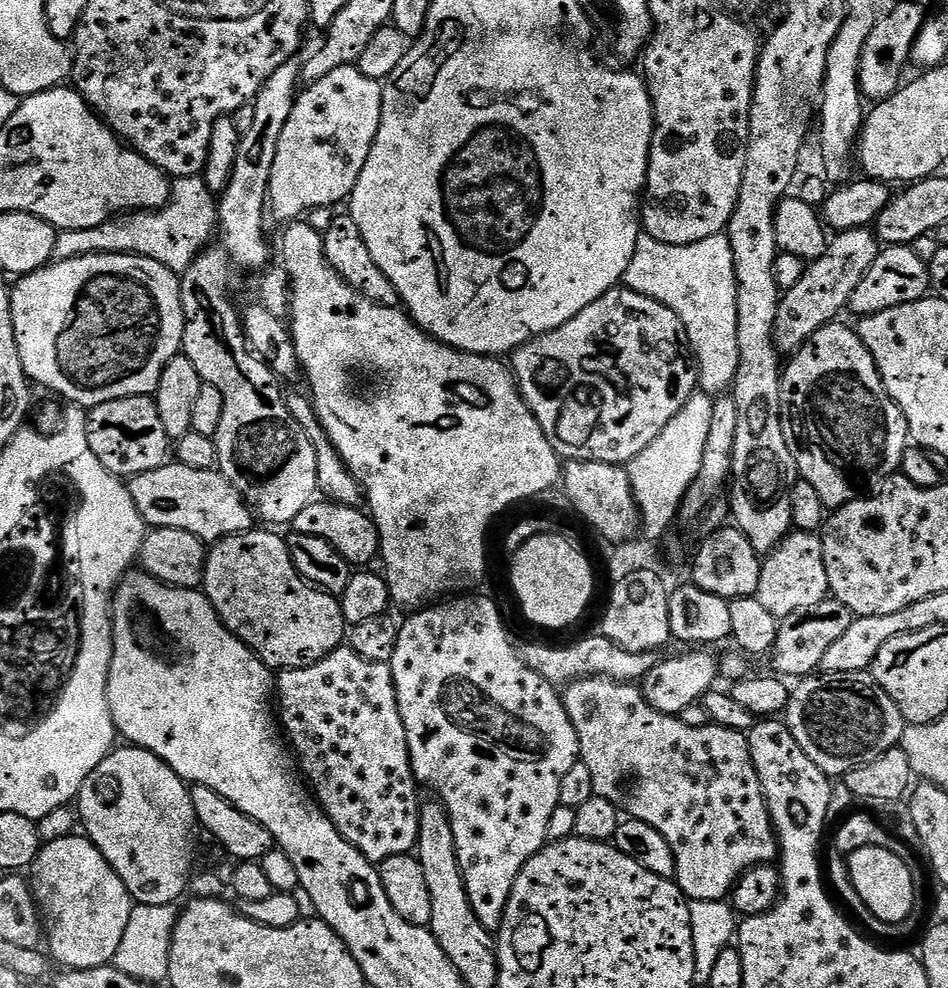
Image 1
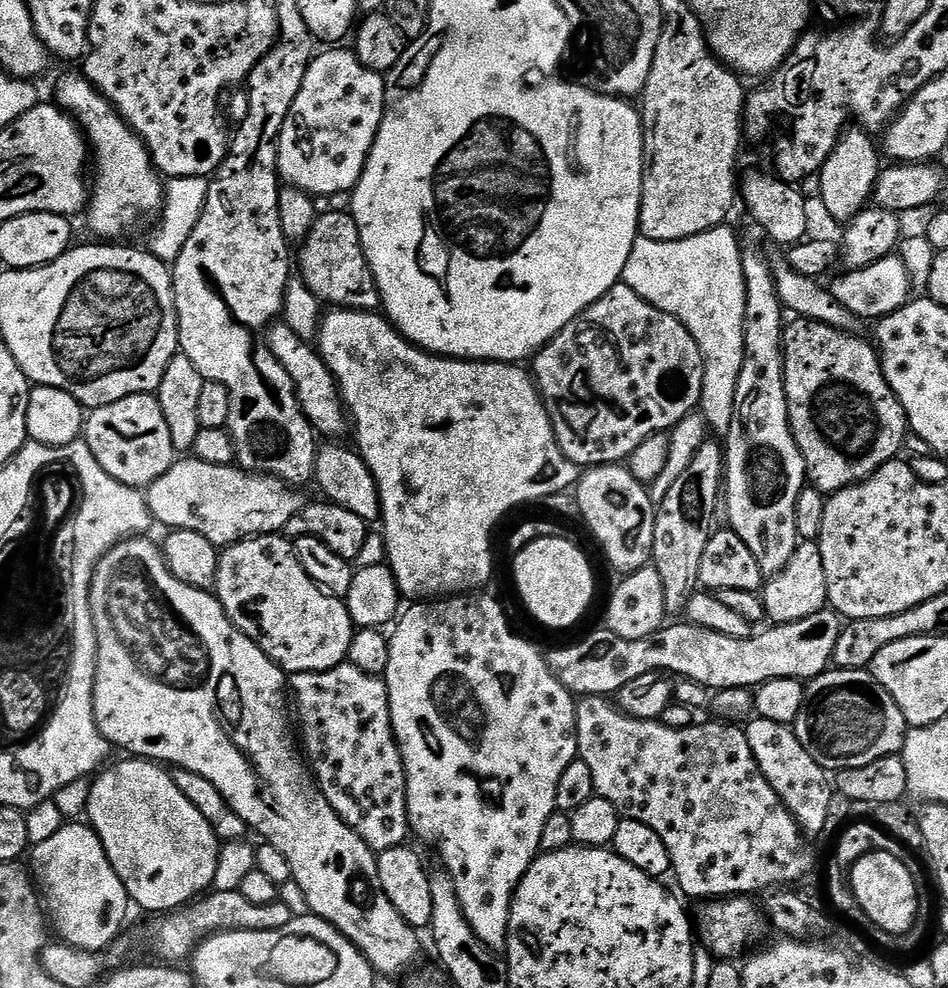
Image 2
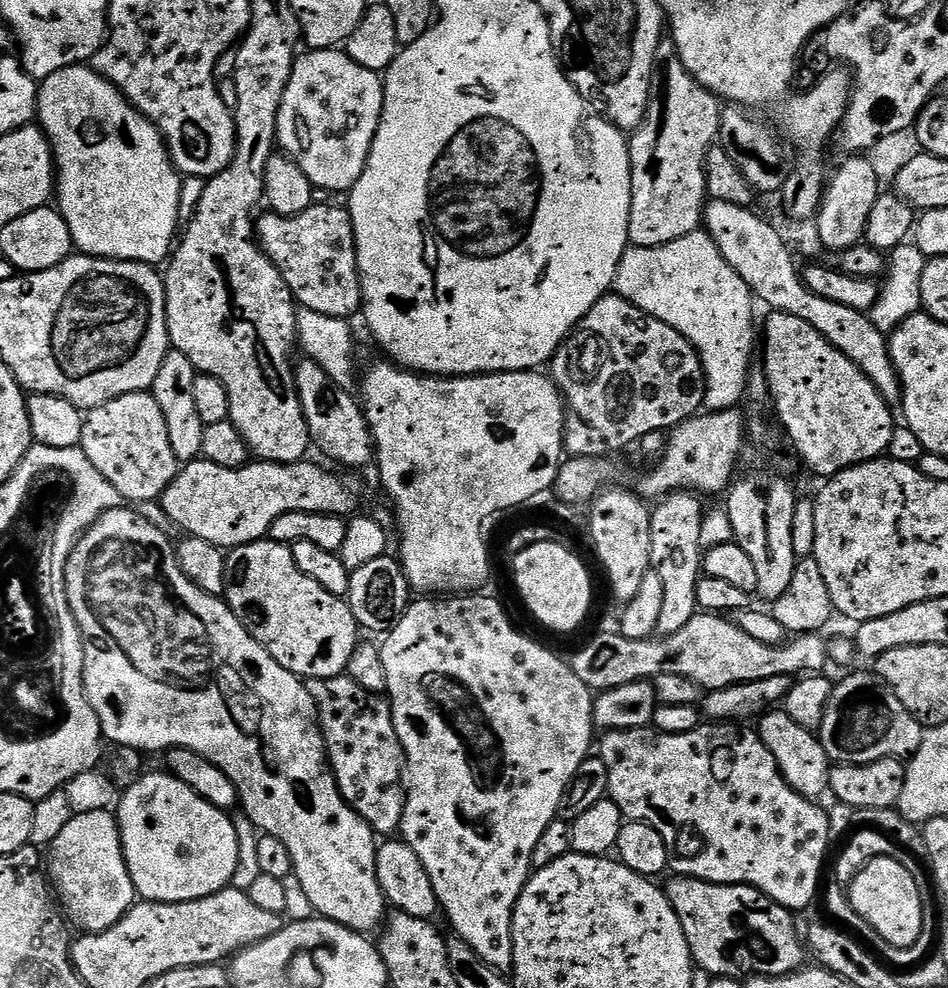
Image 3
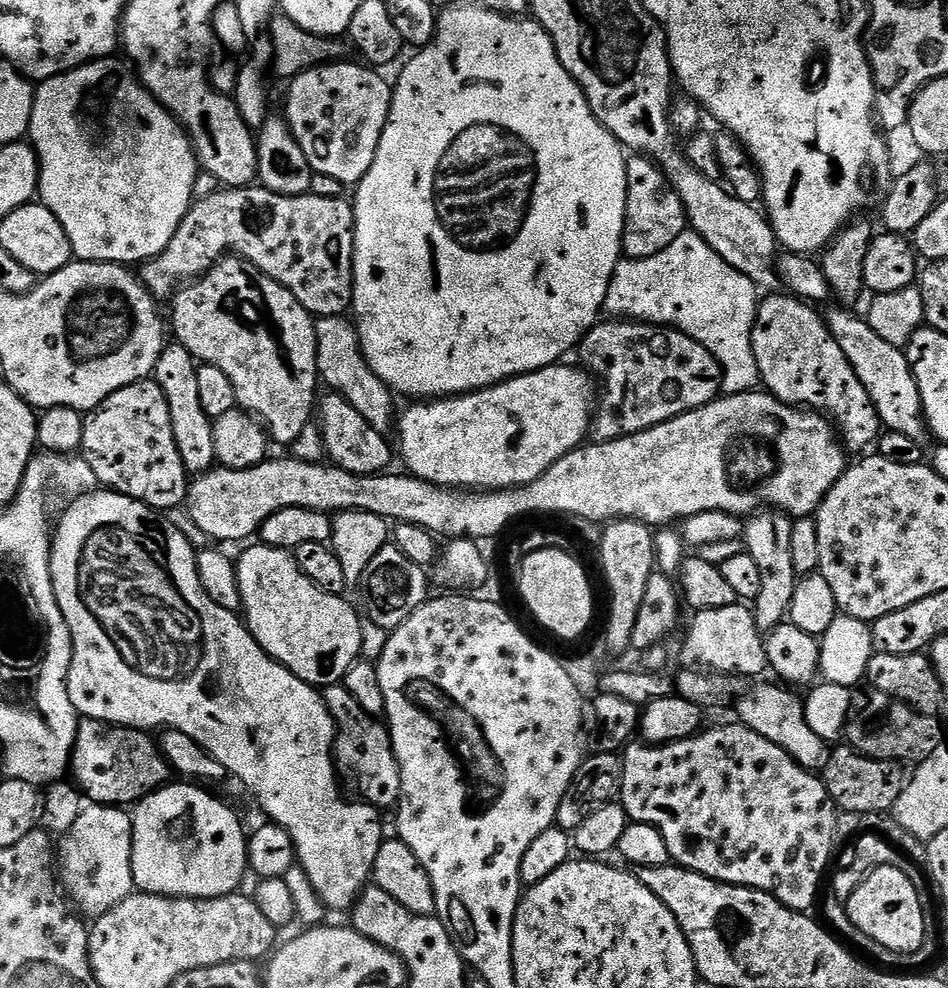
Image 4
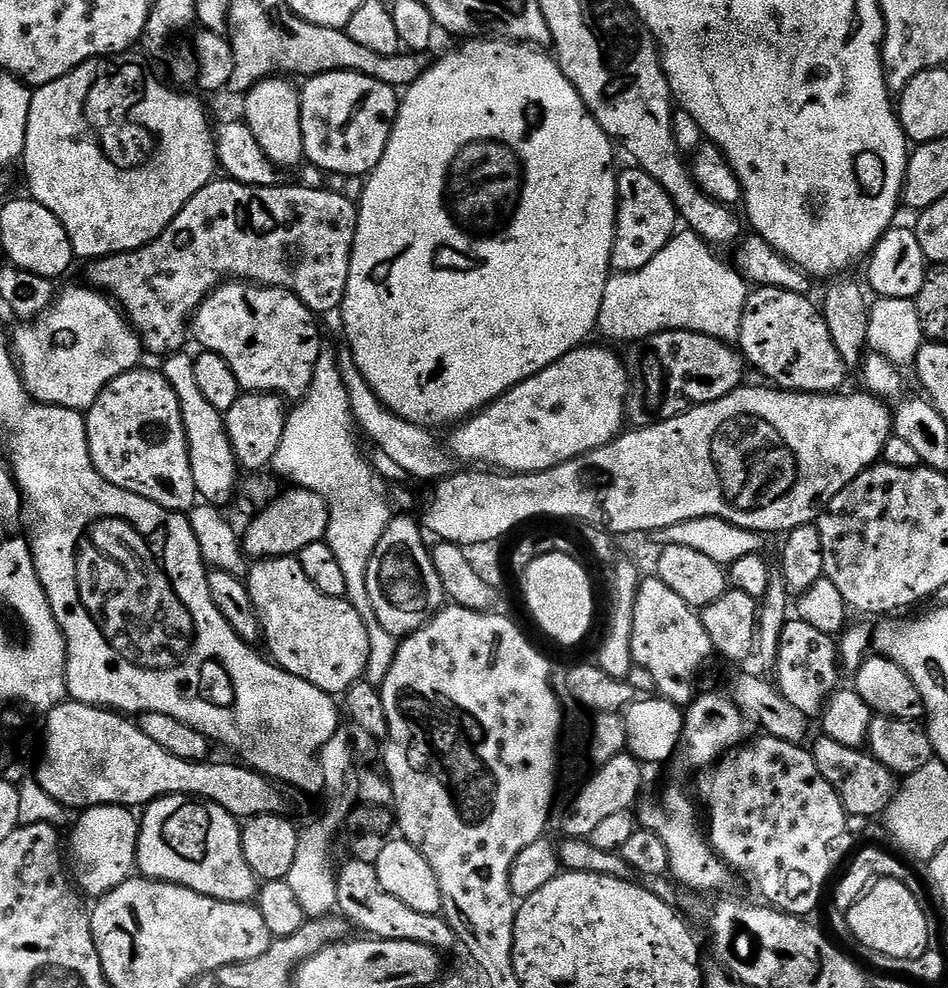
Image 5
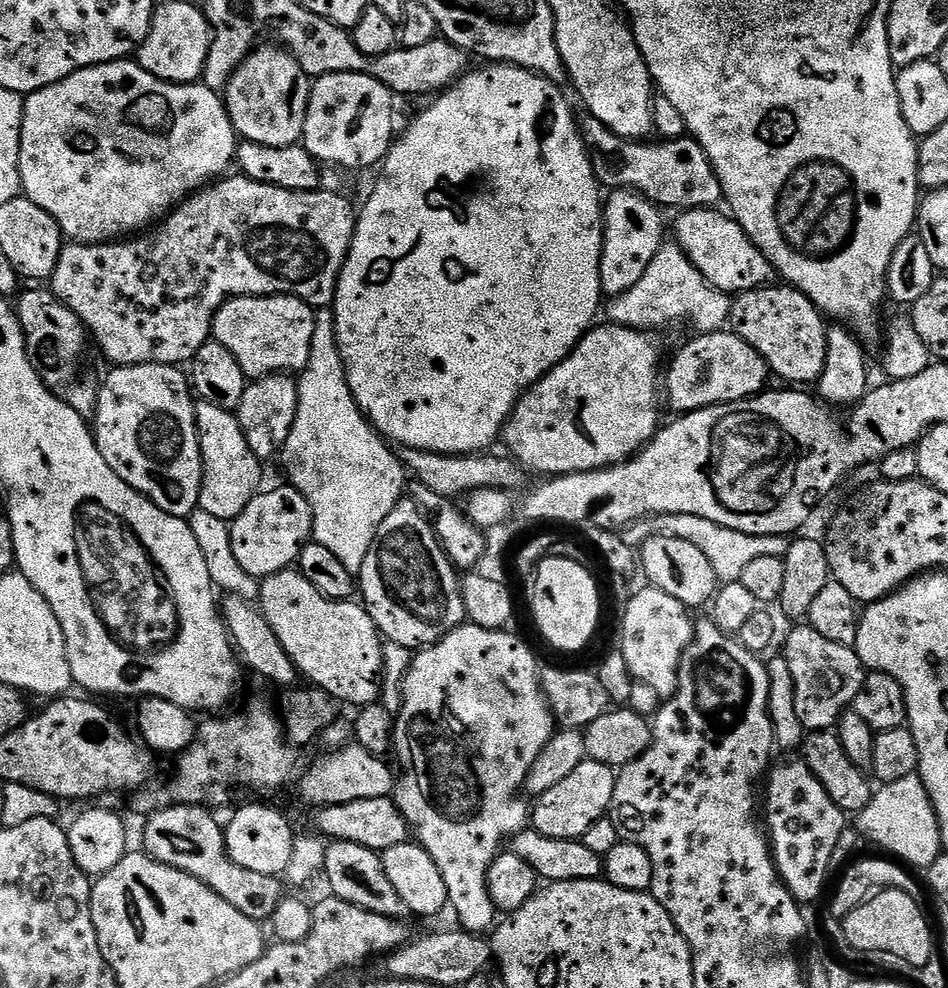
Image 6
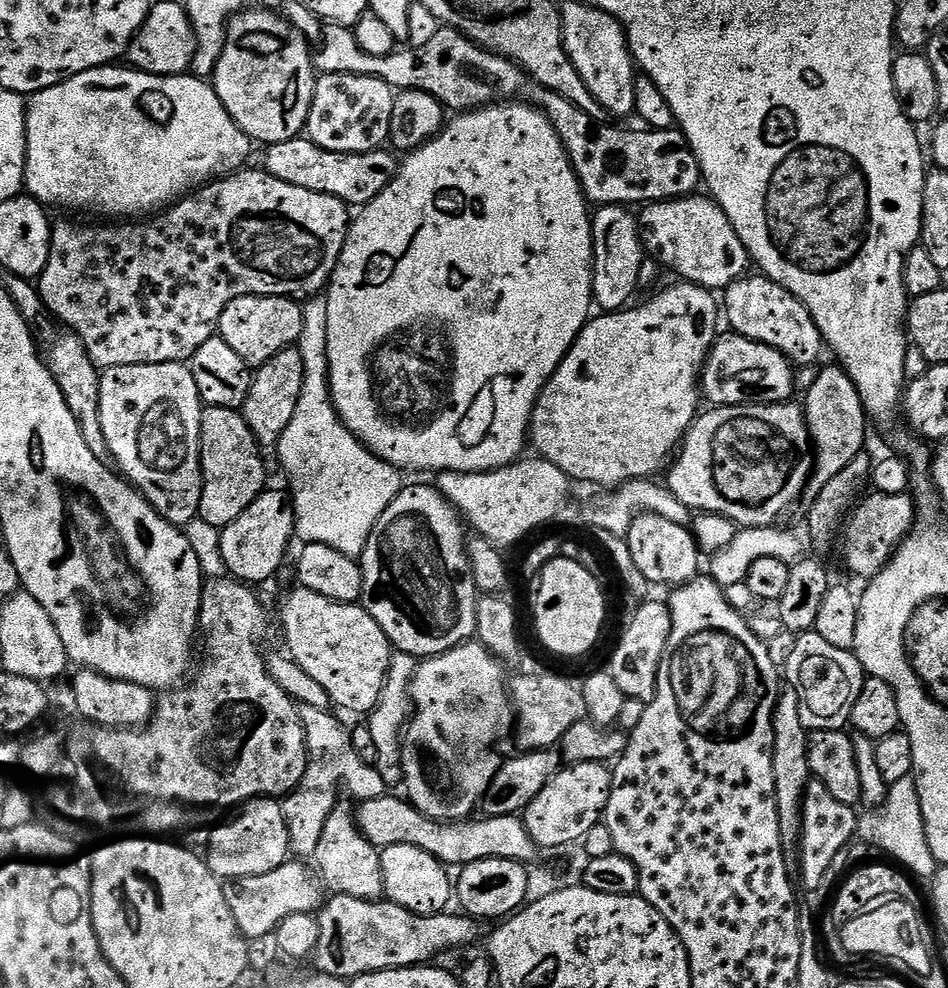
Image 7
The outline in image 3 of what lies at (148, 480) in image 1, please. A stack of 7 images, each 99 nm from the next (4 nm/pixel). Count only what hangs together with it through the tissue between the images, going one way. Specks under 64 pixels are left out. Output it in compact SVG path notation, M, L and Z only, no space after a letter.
M197 458L177 471L162 503L181 533L206 538L206 542L225 550L265 539L282 514L317 512L351 517L360 504L359 494L342 477L327 472L323 463L308 463L249 462L243 468L223 468Z

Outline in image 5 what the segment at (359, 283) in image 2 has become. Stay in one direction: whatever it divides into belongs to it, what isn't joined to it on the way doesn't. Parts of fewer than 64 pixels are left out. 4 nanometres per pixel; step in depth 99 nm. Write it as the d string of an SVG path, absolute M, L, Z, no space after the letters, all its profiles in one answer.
M227 178L213 179L202 190L198 190L198 194L194 194L194 198L190 198L190 202L186 202L186 206L178 214L178 218L174 218L174 222L170 222L170 226L166 226L166 230L158 238L154 238L154 242L150 242L146 246L142 246L133 252L117 252L111 256L104 256L100 260L91 261L87 265L88 280L87 283L91 287L107 294L122 309L128 318L128 323L132 325L132 329L136 331L140 337L140 343L145 353L153 352L159 358L167 358L173 352L181 351L185 347L184 343L190 340L190 325L196 311L200 309L200 304L209 294L220 287L221 284L231 281L235 278L240 282L251 282L261 285L265 288L284 288L287 292L295 294L306 307L314 314L320 312L332 312L341 307L344 303L344 295L346 294L346 282L350 274L350 258L352 257L352 237L356 231L356 213L357 209L344 196L339 196L336 192L327 192L324 188L284 188L285 186L277 186L275 188L251 188L248 184L240 184L237 180L229 180Z

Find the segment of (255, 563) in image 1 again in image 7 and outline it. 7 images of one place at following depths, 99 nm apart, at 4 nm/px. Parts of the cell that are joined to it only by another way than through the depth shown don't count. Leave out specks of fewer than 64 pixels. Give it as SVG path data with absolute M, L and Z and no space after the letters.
M296 586L280 608L280 624L292 659L330 694L333 705L348 712L372 712L384 692L394 649L382 626L359 603L335 604L314 590Z

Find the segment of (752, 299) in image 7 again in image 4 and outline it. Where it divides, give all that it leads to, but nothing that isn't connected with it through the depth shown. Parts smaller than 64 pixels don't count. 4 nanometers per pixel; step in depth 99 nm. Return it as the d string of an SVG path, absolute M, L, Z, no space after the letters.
M768 294L759 301L752 331L754 358L758 358L763 387L783 404L827 416L842 433L847 451L863 453L868 450L863 448L871 444L873 447L882 435L882 425L866 386L858 382L854 366L850 366L842 346L830 334L825 317L819 316L811 303L791 294L776 295L780 294Z

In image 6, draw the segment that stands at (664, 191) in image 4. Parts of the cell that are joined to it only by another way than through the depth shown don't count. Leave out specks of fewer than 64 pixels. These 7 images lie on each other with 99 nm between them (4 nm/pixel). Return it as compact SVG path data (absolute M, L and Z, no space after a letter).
M616 190L612 197L604 200L604 241L600 259L600 290L605 297L615 298L626 294L630 286L636 285L646 266L654 262L661 244L665 243L664 220L661 209L652 201L640 196L637 192Z

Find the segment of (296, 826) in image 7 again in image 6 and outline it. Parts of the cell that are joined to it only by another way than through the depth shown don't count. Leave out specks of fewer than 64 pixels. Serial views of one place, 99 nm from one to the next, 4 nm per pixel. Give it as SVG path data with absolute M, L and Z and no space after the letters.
M358 743L325 753L326 756L314 763L305 774L300 792L303 798L314 808L326 805L340 805L358 801L362 798L380 798L392 796L395 791L395 773L381 757L374 756Z

